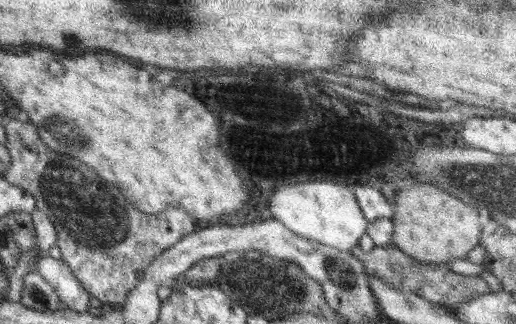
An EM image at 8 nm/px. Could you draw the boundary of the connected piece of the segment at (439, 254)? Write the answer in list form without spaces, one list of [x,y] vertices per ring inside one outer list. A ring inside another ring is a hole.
[[[412,185],[398,191],[395,202],[396,213],[391,217],[391,243],[416,261],[448,264],[449,261],[466,258],[468,252],[479,244],[482,223],[476,207],[458,201],[442,189],[434,185]]]

